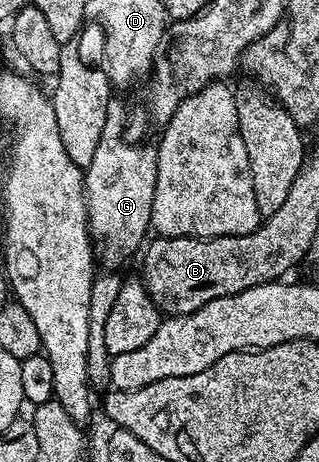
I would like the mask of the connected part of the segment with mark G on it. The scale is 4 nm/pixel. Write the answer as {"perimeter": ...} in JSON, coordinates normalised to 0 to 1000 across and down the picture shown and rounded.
{"perimeter":[[[354,210],[335,229],[329,273],[298,338],[292,348],[279,348],[260,381],[260,407],[273,420],[273,489],[285,494],[285,513],[320,567],[326,561],[335,574],[373,574],[361,569],[451,532],[473,491],[480,418],[492,409],[492,325],[483,316],[433,318],[408,310],[386,294],[395,275],[398,232],[373,210]]]}

